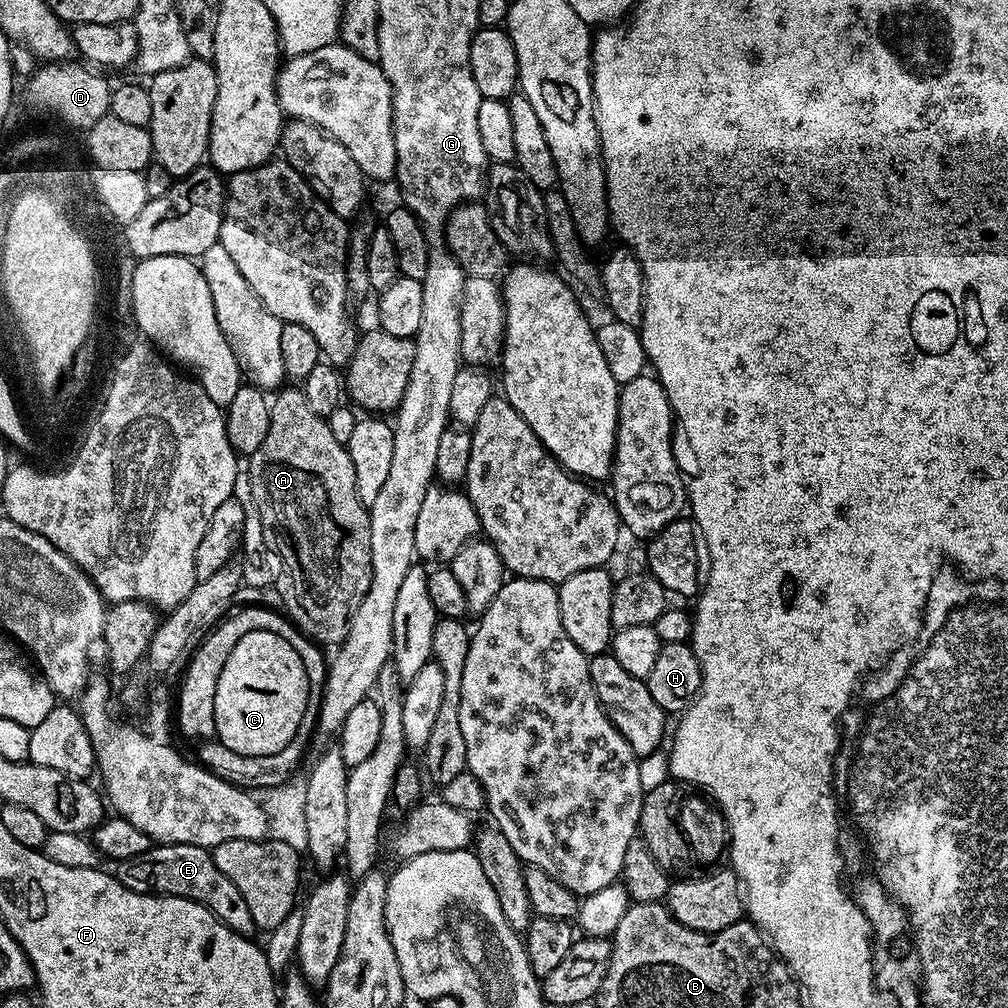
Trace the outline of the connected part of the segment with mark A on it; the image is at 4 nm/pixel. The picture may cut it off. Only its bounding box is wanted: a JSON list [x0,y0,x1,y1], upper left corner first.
[246,387,370,646]

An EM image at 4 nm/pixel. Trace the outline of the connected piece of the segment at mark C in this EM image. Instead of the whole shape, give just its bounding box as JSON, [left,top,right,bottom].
[214,633,308,754]

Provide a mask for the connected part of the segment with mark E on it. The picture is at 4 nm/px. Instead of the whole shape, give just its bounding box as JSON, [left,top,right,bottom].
[114,844,257,938]

